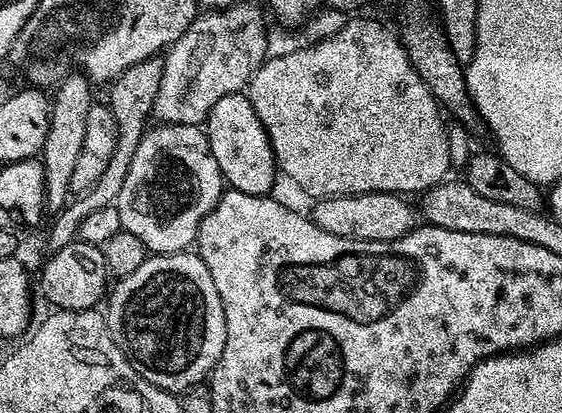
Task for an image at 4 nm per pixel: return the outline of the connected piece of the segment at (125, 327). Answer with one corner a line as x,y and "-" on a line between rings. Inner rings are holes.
189,249
170,255
150,254
143,265
135,269
135,273
116,280
115,286
108,292
108,303
109,336
127,356
133,368
144,379
151,381
151,385
164,391
184,393
190,387
204,384
212,376
213,366
223,353
227,325
215,281
211,281
211,273
207,273
207,265
200,255

